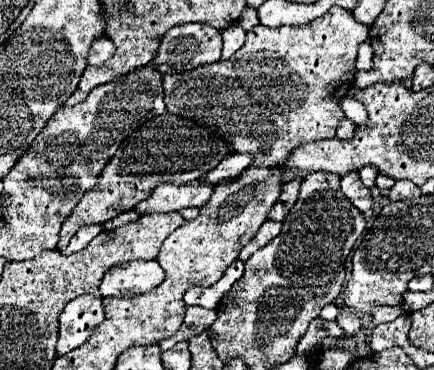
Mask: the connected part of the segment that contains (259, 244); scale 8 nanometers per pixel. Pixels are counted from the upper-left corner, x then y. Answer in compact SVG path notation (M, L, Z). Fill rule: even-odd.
M266 220L266 222L260 226L260 230L256 232L256 236L254 236L254 238L248 242L248 246L244 246L244 248L240 250L240 256L238 256L238 260L246 262L250 254L254 254L256 250L264 248L264 246L266 246L270 240L274 240L274 238L280 234L280 228L282 228L282 224L280 224L280 222Z

